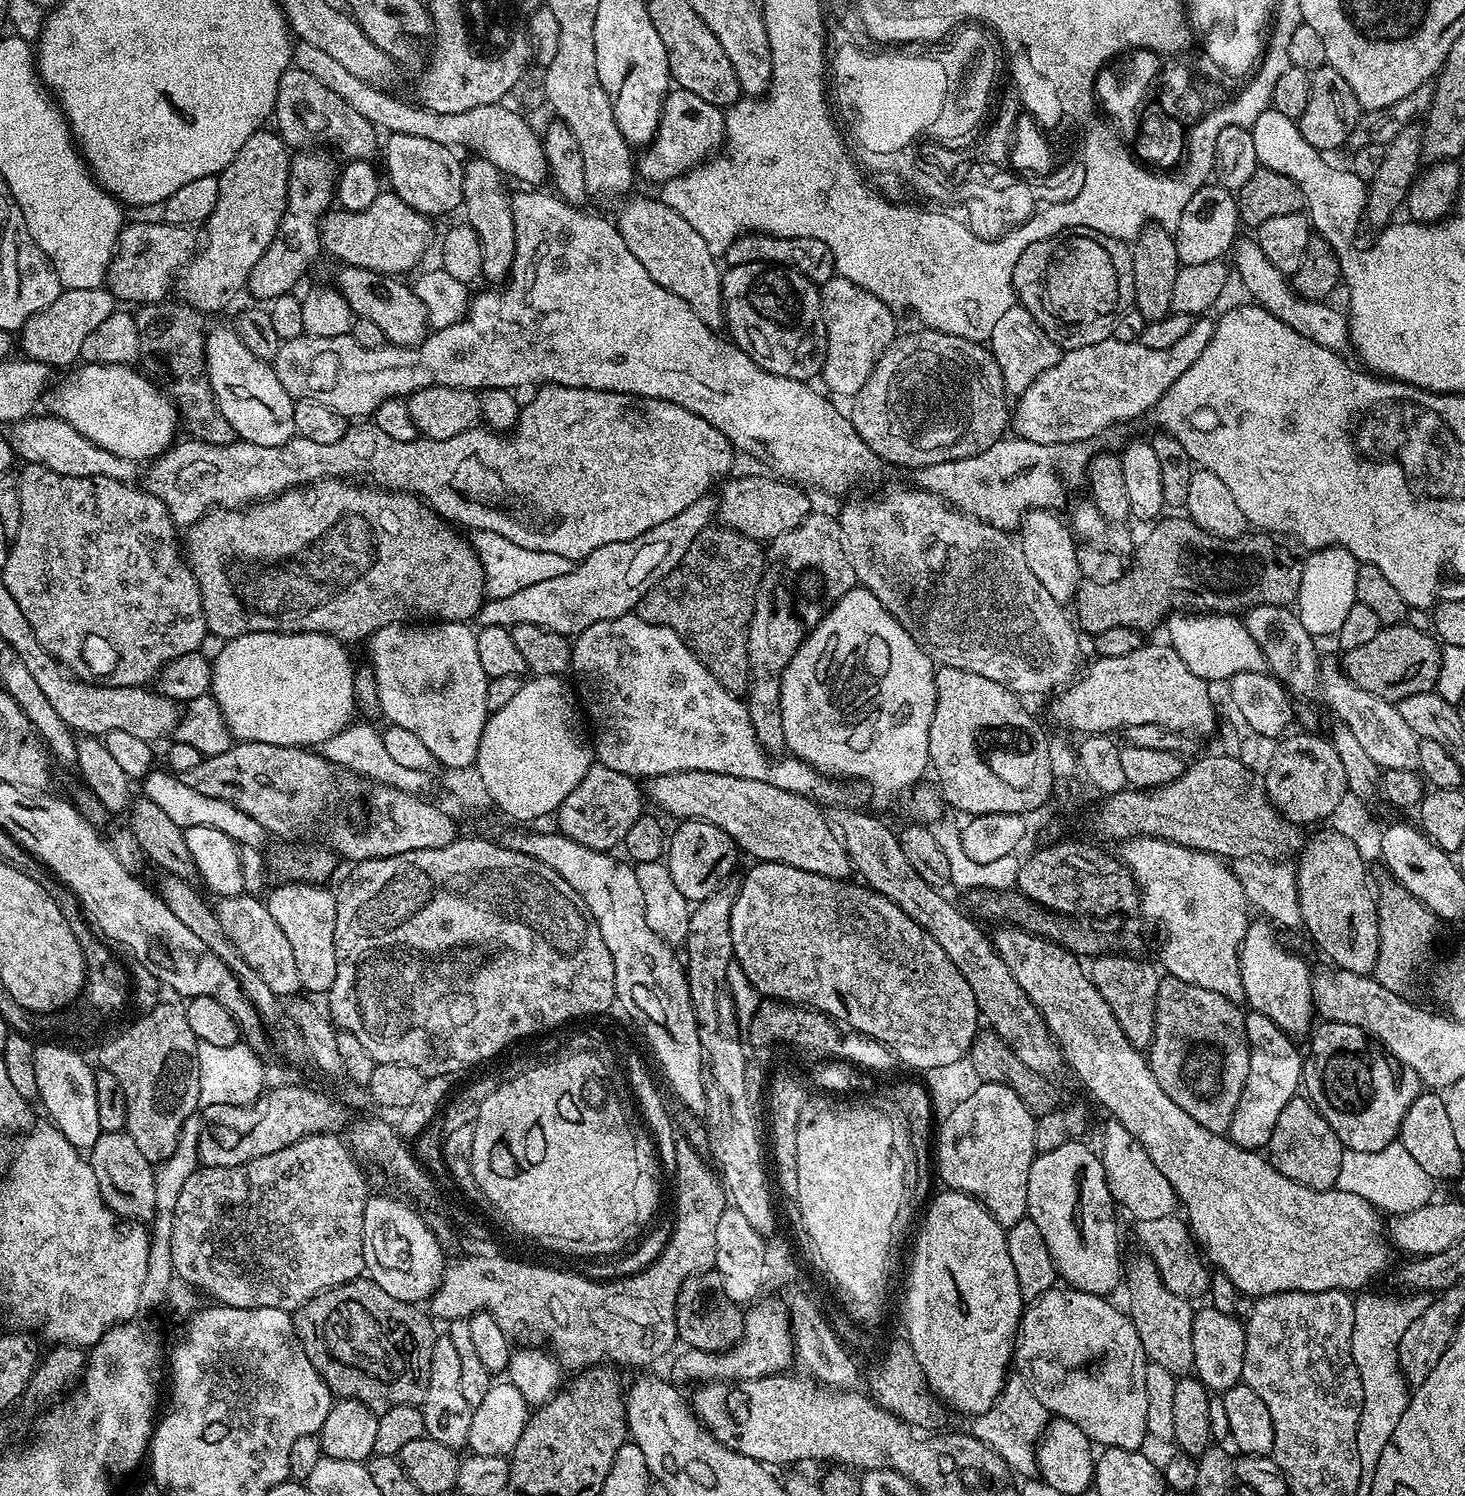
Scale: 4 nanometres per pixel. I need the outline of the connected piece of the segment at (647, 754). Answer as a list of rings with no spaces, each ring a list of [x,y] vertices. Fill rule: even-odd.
[[[638,614],[594,622],[594,626],[575,637],[570,676],[576,679],[574,692],[594,737],[595,759],[610,766],[610,770],[633,778],[675,772],[730,774],[734,778],[765,780],[770,786],[778,786],[778,790],[805,796],[821,806],[849,803],[847,783],[825,776],[806,761],[788,754],[770,762],[768,753],[758,742],[758,734],[754,734],[747,703],[737,693],[724,689],[712,671],[689,650],[688,644],[666,626],[646,622]]]

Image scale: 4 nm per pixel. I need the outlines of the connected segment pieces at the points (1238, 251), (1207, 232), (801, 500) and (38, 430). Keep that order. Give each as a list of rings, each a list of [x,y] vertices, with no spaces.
[[[1241,239],[1235,245],[1234,257],[1236,256],[1236,268],[1234,264],[1234,272],[1240,275],[1240,280],[1244,283],[1244,288],[1249,292],[1251,299],[1260,307],[1266,309],[1270,314],[1274,314],[1274,318],[1278,318],[1282,322],[1286,322],[1286,326],[1290,326],[1294,330],[1298,330],[1298,334],[1302,334],[1306,338],[1310,338],[1314,342],[1318,342],[1318,346],[1326,346],[1330,350],[1344,354],[1349,351],[1350,337],[1348,334],[1348,318],[1343,311],[1340,312],[1336,308],[1331,308],[1328,302],[1317,302],[1315,300],[1303,299],[1297,295],[1291,283],[1286,279],[1285,273],[1279,272],[1274,266],[1274,262],[1270,262],[1266,258],[1266,254],[1262,252],[1255,239]]]
[[[1205,186],[1197,190],[1180,211],[1180,221],[1174,229],[1178,258],[1183,266],[1199,266],[1202,262],[1224,260],[1237,243],[1236,227],[1241,227],[1237,197],[1227,188]]]
[[[740,476],[737,480],[728,478],[723,481],[724,489],[718,492],[718,520],[723,527],[740,532],[757,542],[771,542],[782,534],[794,530],[807,518],[814,508],[811,498],[804,493],[807,491],[783,478],[768,476]]]
[[[33,414],[24,420],[9,423],[7,428],[8,444],[19,459],[21,456],[21,461],[40,464],[44,468],[49,468],[70,478],[101,476],[122,481],[129,479],[129,465],[123,458],[94,442],[90,442],[90,438],[78,434],[78,430],[74,430],[74,426],[70,426],[64,420],[59,420],[57,416]]]

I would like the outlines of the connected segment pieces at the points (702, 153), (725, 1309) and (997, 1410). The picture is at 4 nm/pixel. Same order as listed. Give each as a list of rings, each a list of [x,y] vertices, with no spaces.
[[[673,87],[664,100],[664,109],[660,115],[660,125],[656,131],[656,136],[651,144],[643,149],[644,152],[638,156],[638,176],[644,180],[649,180],[652,184],[663,186],[676,176],[681,176],[696,165],[704,163],[723,145],[724,142],[724,112],[719,107],[704,98],[698,98],[698,94],[690,94],[690,90]]]
[[[715,1271],[699,1273],[690,1277],[680,1288],[676,1299],[677,1334],[689,1349],[722,1352],[739,1340],[742,1327],[742,1312],[729,1300],[720,1286],[720,1277]]]
[[[1012,1374],[1004,1381],[1004,1389],[1001,1390],[994,1406],[990,1406],[990,1410],[971,1421],[970,1432],[983,1444],[990,1446],[994,1454],[1001,1456],[1017,1477],[1020,1475],[1024,1476],[1023,1478],[1032,1478],[1038,1472],[1036,1450],[1049,1423],[1050,1414],[1046,1406],[1038,1402],[1034,1390],[1028,1385],[1028,1379],[1023,1374]]]

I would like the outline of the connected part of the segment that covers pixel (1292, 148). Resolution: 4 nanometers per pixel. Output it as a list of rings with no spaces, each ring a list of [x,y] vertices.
[[[1276,109],[1263,111],[1255,119],[1250,131],[1260,167],[1288,176],[1300,185],[1309,223],[1315,233],[1330,244],[1339,262],[1341,279],[1344,280],[1348,276],[1348,264],[1356,264],[1360,256],[1368,256],[1367,246],[1353,244],[1360,220],[1362,224],[1367,211],[1367,183],[1351,169],[1330,166],[1325,161],[1325,155],[1302,136],[1299,123]]]

